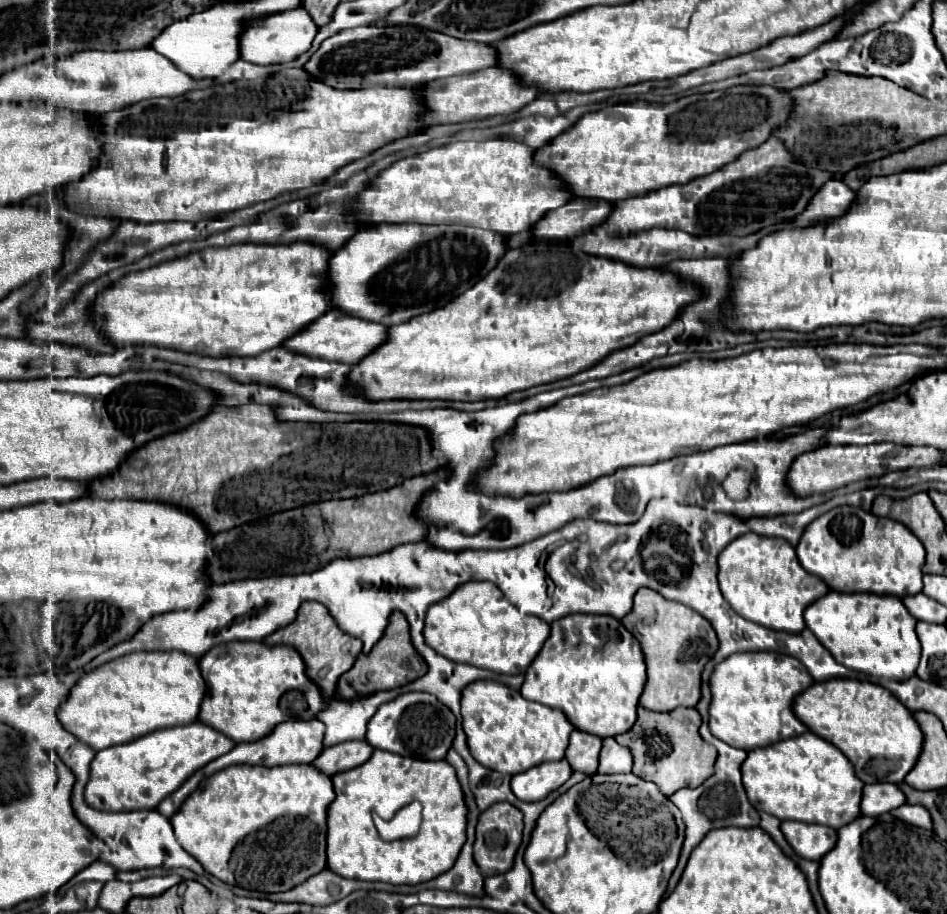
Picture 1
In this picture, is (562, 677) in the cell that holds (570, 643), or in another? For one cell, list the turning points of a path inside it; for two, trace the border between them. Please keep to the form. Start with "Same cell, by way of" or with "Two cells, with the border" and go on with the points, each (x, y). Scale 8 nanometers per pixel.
Same cell, by way of (563, 662)

